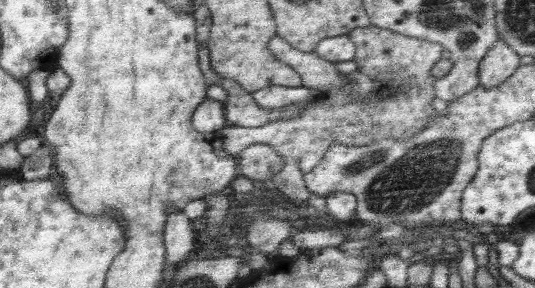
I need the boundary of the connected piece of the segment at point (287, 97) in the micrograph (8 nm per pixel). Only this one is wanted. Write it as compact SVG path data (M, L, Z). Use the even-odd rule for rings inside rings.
M270 85L256 92L252 92L254 101L266 108L278 108L290 103L310 102L320 96L320 91L306 86L287 87L284 85Z

